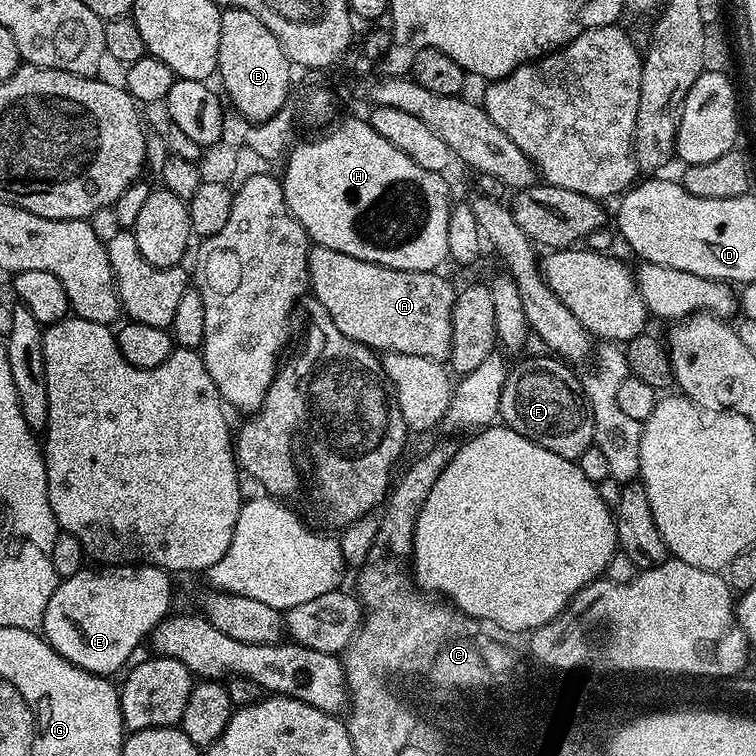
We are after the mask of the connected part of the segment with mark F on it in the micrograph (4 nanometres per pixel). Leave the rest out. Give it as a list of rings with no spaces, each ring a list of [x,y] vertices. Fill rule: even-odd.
[[[552,354],[524,360],[504,378],[499,419],[503,427],[512,428],[527,440],[573,462],[593,447],[595,426],[592,412],[586,406],[582,380],[571,372],[565,361]]]

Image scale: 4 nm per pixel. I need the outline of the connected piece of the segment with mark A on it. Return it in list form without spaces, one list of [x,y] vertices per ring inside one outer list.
[[[319,246],[309,247],[308,250],[308,283],[310,285],[311,295],[318,301],[322,302],[322,306],[326,306],[326,314],[330,314],[330,318],[334,318],[334,326],[338,326],[338,330],[342,330],[342,334],[346,334],[346,338],[350,338],[356,344],[364,344],[367,348],[375,350],[377,353],[397,352],[398,354],[418,354],[418,358],[430,358],[431,360],[447,361],[452,355],[452,311],[454,310],[454,302],[456,301],[457,289],[452,288],[452,284],[446,277],[440,276],[439,271],[435,272],[403,272],[402,270],[394,270],[387,268],[381,264],[374,262],[366,262],[358,258],[350,258],[350,254],[342,254],[338,250],[330,250]]]

